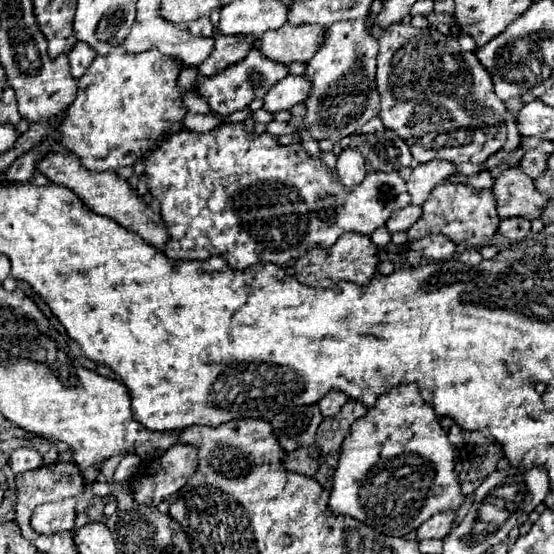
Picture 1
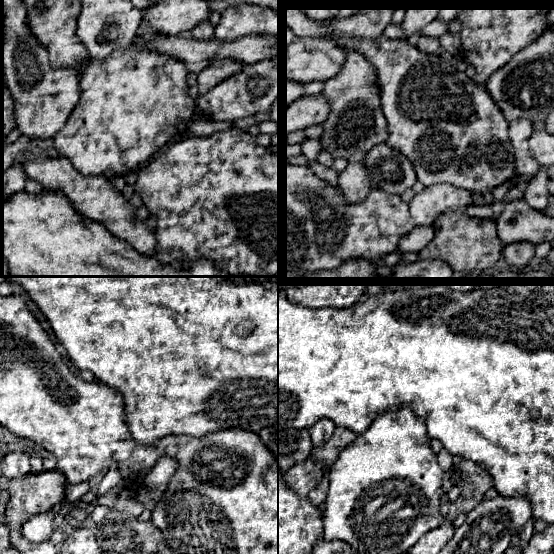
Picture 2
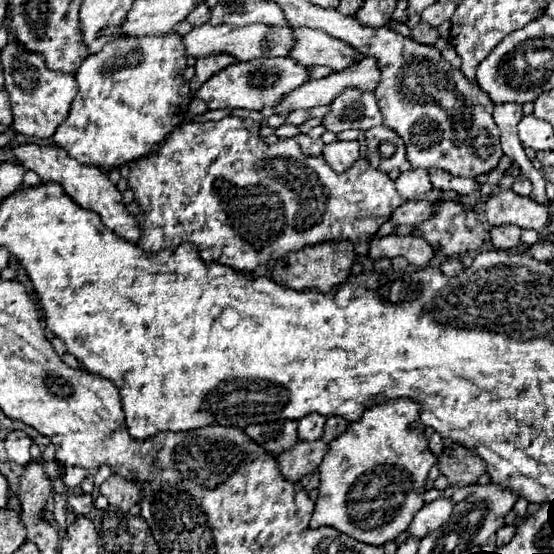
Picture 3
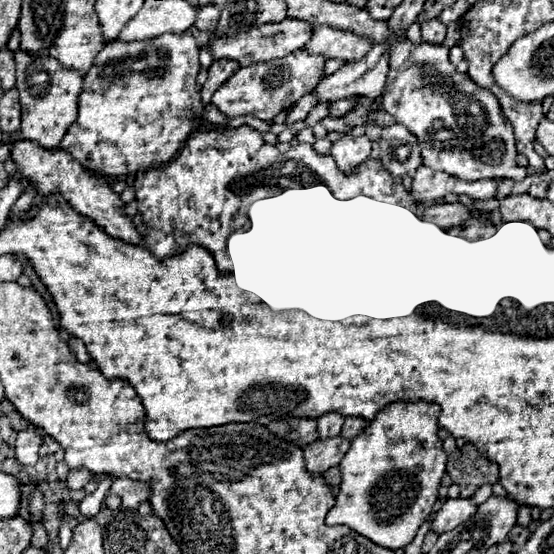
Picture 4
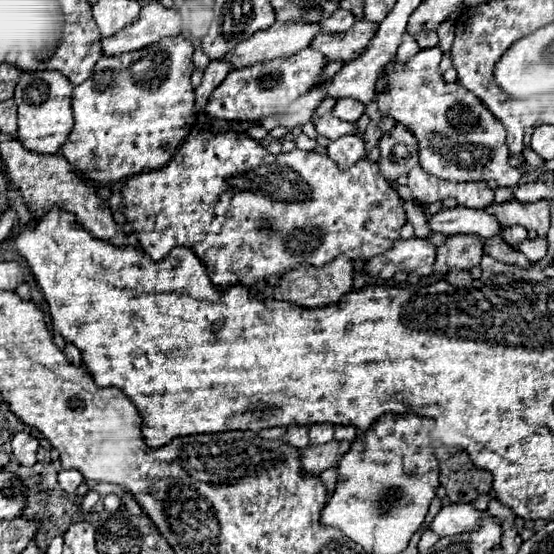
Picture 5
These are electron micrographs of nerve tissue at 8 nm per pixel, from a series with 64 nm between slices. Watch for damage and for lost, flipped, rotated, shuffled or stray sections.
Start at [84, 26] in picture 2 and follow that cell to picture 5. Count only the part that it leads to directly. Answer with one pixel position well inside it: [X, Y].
[113, 13]

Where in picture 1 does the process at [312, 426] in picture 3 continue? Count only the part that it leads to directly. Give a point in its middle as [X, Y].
[332, 403]

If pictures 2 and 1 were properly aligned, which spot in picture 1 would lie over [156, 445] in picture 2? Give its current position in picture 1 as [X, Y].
[169, 436]

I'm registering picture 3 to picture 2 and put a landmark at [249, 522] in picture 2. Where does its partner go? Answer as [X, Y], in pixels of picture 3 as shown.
[231, 523]

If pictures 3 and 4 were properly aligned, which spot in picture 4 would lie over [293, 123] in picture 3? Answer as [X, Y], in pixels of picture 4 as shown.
[302, 127]

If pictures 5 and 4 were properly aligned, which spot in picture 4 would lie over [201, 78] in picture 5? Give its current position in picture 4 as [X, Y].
[209, 73]

